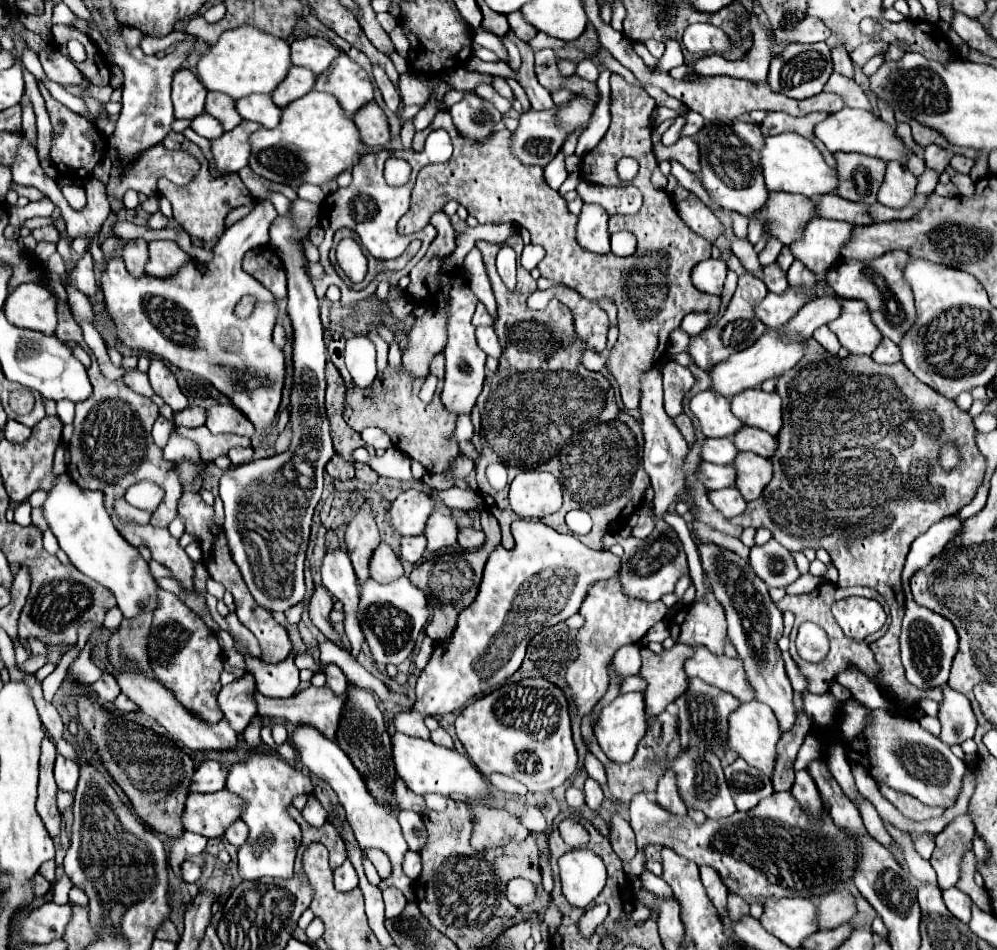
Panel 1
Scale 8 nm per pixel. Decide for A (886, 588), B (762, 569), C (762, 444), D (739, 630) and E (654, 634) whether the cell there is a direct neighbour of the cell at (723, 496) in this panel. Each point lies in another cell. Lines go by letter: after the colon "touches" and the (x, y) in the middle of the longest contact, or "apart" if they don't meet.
A: touches (742, 513)
B: apart
C: apart
D: apart
E: apart

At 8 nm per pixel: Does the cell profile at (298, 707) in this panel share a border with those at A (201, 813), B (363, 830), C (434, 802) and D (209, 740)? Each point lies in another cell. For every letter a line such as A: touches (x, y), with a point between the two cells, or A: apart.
A: apart
B: touches (317, 729)
C: apart
D: apart

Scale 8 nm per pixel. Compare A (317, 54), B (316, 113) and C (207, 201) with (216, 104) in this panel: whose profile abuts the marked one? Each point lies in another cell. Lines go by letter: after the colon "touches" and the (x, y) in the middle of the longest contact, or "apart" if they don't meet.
A: apart
B: apart
C: apart

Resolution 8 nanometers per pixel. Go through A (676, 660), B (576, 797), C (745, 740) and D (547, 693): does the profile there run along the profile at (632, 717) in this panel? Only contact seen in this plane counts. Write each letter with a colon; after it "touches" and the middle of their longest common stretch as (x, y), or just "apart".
A: touches (645, 706)
B: apart
C: apart
D: apart

